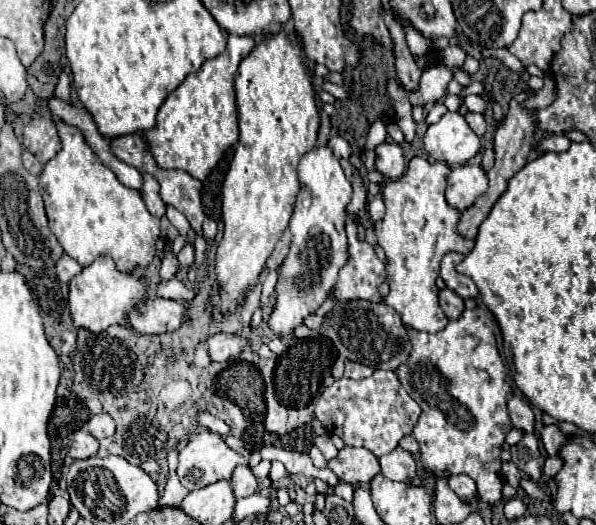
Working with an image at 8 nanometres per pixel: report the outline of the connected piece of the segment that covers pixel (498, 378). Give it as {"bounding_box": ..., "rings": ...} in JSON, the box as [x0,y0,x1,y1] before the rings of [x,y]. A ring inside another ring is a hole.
{"bounding_box":[395,306,513,504],"rings":[[[477,306],[475,310],[465,308],[457,320],[449,320],[449,324],[435,334],[407,328],[409,340],[413,342],[413,350],[407,362],[403,362],[395,370],[407,394],[423,408],[423,414],[419,416],[419,422],[413,428],[413,438],[421,446],[423,468],[437,478],[449,478],[453,474],[471,476],[477,484],[479,498],[489,504],[495,504],[503,498],[499,454],[507,432],[513,428],[511,418],[507,414],[507,398],[511,396],[511,378],[507,376],[503,360],[497,352],[493,328],[495,328],[495,318],[483,306]]]}

